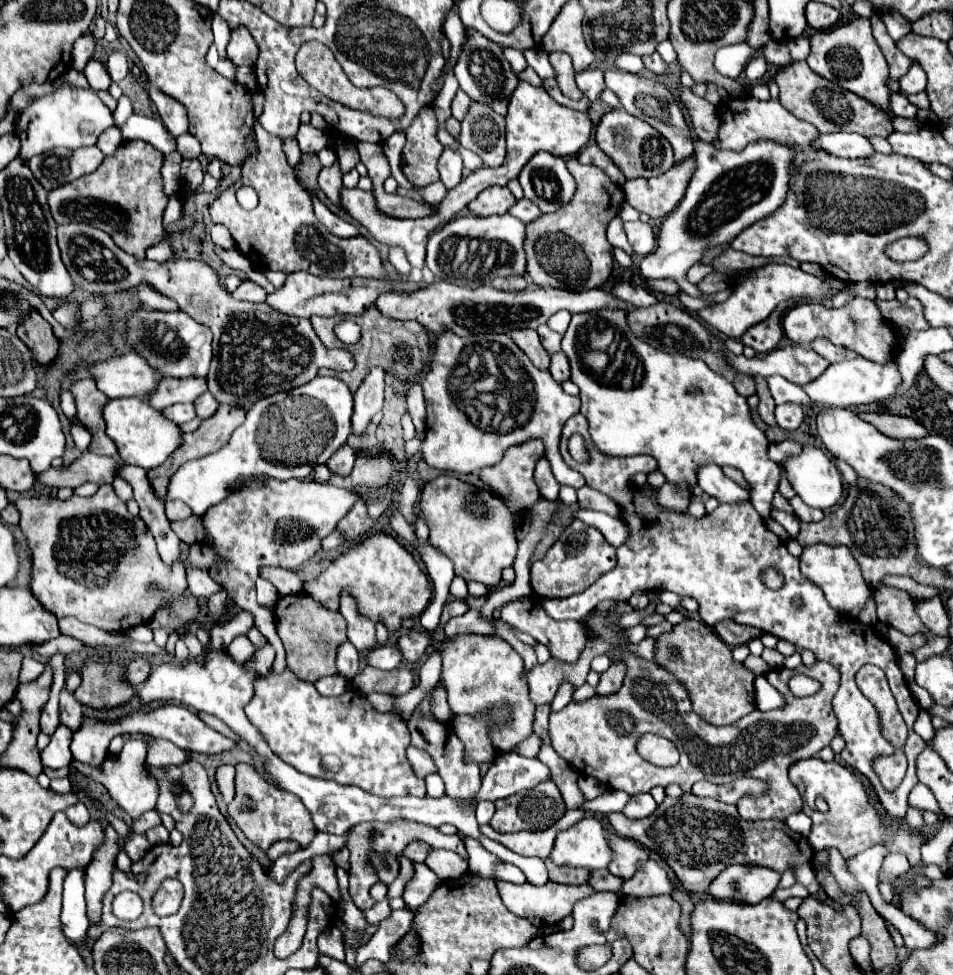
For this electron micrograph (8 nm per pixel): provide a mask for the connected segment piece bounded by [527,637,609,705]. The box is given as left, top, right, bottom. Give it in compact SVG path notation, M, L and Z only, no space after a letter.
M589 639L585 651L581 653L579 661L569 665L569 663L561 663L555 659L549 659L545 665L537 665L529 675L529 697L533 699L535 705L545 705L551 703L559 685L563 681L571 683L573 689L581 687L585 683L585 677L589 673L589 665L593 661L593 657L603 655L609 649L609 645L601 639Z

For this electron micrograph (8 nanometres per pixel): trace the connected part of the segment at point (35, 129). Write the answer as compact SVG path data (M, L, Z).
M55 81L53 91L49 95L29 101L29 105L19 115L17 121L17 135L21 133L19 159L27 161L37 153L45 153L55 147L79 149L95 145L97 137L109 127L113 127L113 113L103 105L103 101L97 97L93 89L79 89Z

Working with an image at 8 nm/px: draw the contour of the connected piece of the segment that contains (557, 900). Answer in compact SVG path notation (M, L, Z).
M501 881L499 885L499 893L501 899L505 903L505 907L515 913L517 917L527 919L529 923L533 923L535 927L547 927L547 925L555 925L559 921L563 921L567 915L571 915L573 905L597 891L593 891L593 887L589 885L579 885L579 887L571 887L571 885L561 885L561 883L553 883L547 881L545 885L531 885L531 883L523 883L523 885L515 885L509 881Z

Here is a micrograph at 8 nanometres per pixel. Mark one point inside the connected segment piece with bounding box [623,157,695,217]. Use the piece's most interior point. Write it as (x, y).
(657, 197)

